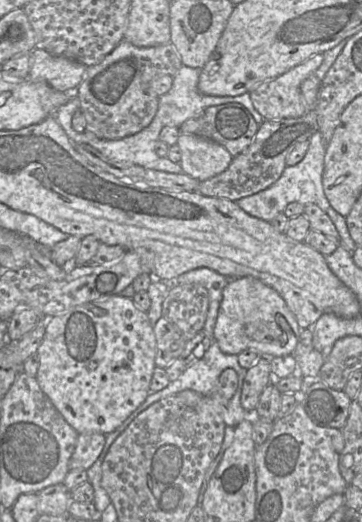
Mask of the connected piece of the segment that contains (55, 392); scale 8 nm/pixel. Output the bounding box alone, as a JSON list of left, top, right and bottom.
[36,296,157,434]

